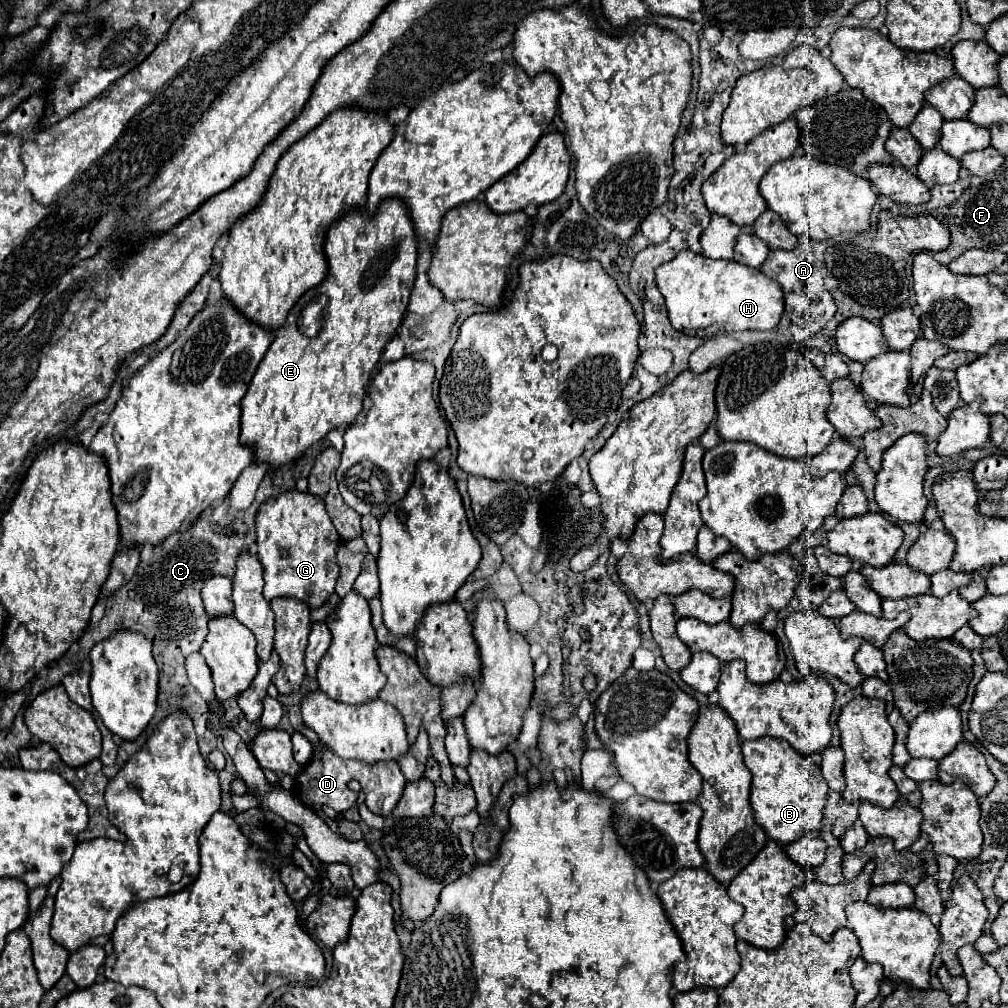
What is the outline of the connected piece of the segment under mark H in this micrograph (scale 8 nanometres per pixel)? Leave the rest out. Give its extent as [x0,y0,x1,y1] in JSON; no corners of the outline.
[656,233,784,337]

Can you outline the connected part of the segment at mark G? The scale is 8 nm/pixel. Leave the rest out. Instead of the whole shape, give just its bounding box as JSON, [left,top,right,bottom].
[256,489,342,609]

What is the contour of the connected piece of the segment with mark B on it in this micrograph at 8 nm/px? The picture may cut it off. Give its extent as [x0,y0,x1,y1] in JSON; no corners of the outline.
[742,737,828,867]

